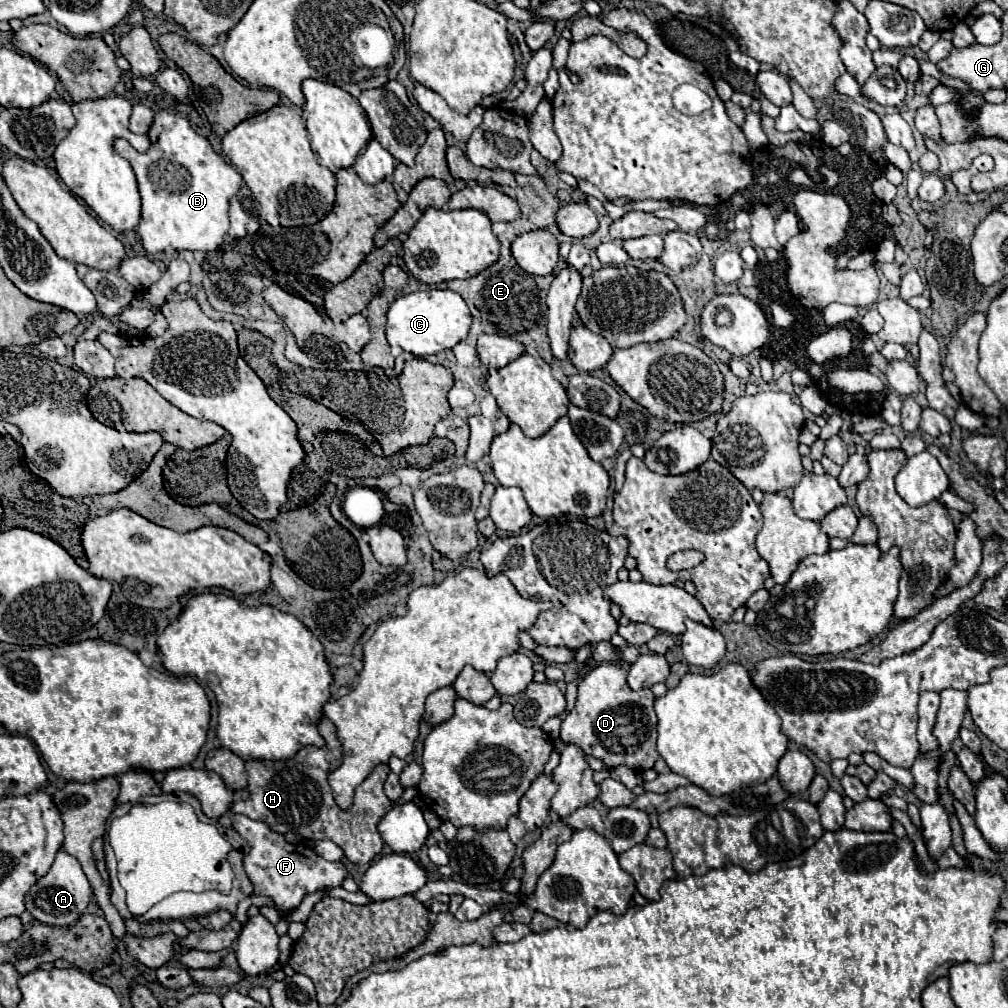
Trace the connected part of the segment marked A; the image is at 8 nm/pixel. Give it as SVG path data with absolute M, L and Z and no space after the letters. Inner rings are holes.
M59 850L51 870L43 878L39 878L31 886L31 890L25 894L25 910L35 920L39 920L43 924L49 924L49 926L71 926L87 910L89 900L91 900L91 886L89 886L89 880L87 880L85 872L83 872L81 864L71 854Z

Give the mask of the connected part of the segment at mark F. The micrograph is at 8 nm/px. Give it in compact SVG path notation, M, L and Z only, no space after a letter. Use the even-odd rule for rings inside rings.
M235 814L231 820L233 828L249 844L249 852L243 856L243 870L253 884L253 894L271 898L281 910L297 908L307 894L313 894L325 886L341 886L343 878L347 876L341 862L327 862L305 844L289 844L281 834L269 830L265 822L255 822L241 814Z

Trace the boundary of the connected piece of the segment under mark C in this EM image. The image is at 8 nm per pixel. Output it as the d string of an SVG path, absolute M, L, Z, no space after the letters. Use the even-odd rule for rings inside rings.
M427 290L399 296L387 312L387 340L391 346L401 346L417 358L439 354L461 342L471 326L471 314L465 300L451 290Z

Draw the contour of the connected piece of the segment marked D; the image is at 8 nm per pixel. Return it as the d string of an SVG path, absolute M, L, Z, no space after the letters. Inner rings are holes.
M601 662L597 668L585 674L585 678L577 686L577 704L569 712L569 716L561 722L561 740L569 744L577 744L585 754L591 754L599 758L609 770L617 766L627 766L631 770L649 770L653 768L655 760L659 758L655 750L655 738L657 738L657 716L653 710L653 694L651 690L631 690L627 684L627 672L621 664L613 662Z

